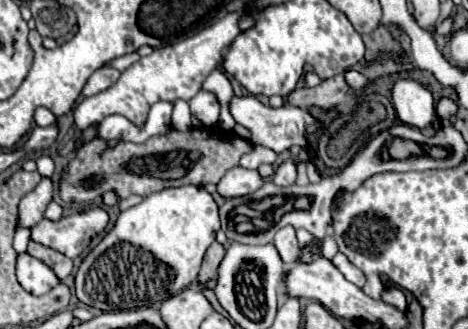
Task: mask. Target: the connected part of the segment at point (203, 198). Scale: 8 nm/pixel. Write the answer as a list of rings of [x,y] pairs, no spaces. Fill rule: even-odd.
[[[200,186],[168,188],[124,210],[106,238],[84,258],[76,274],[76,296],[98,310],[158,306],[198,278],[202,256],[220,230],[218,204]]]

